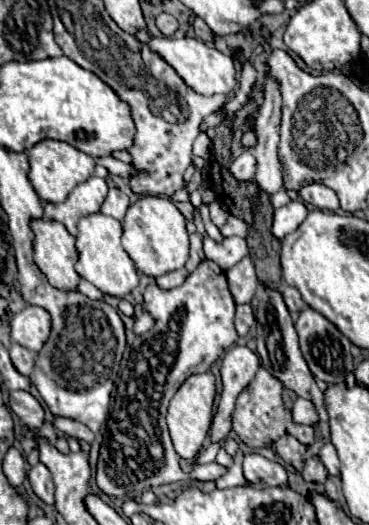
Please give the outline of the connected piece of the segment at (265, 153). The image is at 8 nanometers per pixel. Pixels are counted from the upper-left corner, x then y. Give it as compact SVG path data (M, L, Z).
M266 79L264 105L256 119L258 145L252 149L256 155L254 183L268 195L282 189L282 165L278 161L278 125L280 125L280 91L278 83Z

